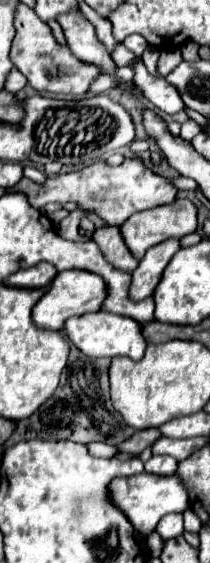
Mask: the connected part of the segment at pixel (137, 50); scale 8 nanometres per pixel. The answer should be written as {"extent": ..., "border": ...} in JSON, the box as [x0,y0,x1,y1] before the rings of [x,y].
{"extent":[123,34,148,56],"border":[[[132,34],[125,38],[123,44],[131,50],[135,55],[141,56],[148,45],[144,37],[138,36],[139,34]]]}

